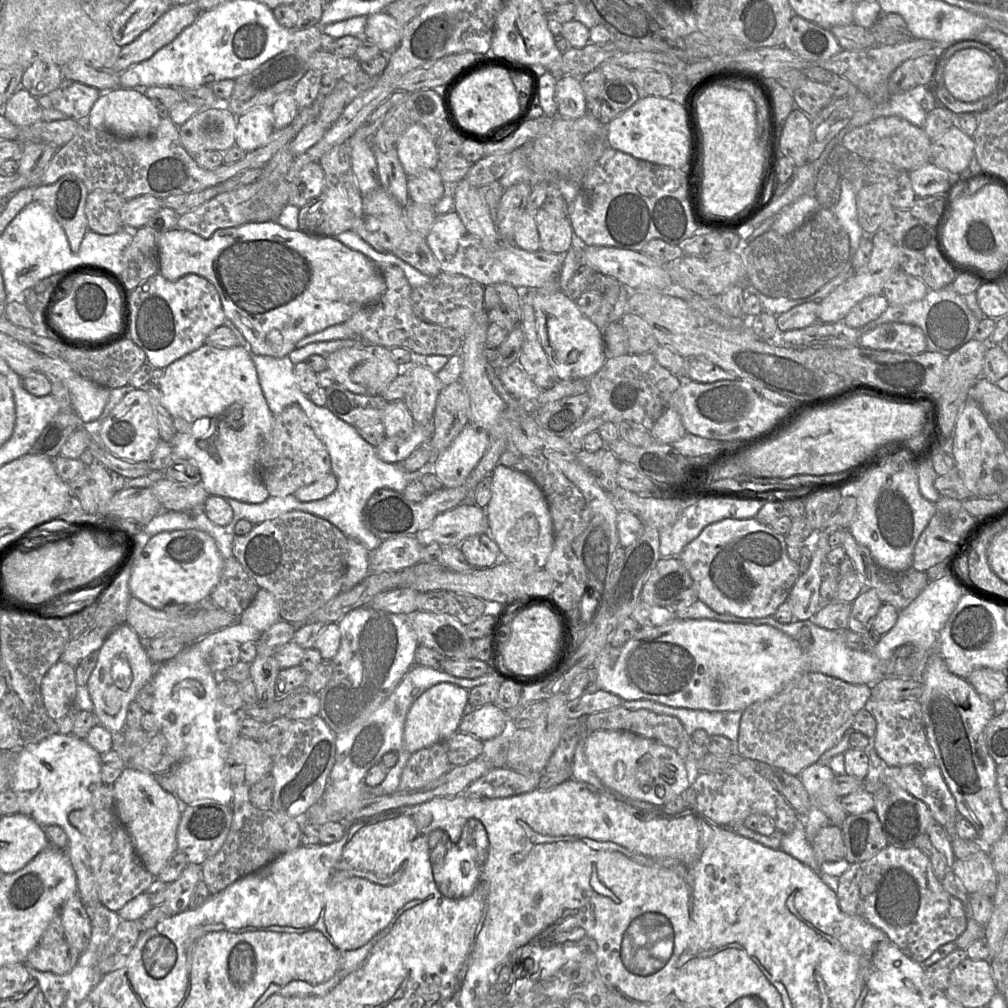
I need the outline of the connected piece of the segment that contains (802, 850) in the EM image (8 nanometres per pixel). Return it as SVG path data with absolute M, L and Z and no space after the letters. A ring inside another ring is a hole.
M799 817L793 831L781 836L780 849L814 872L820 873L820 863L815 857L811 841L807 839L805 833L804 818Z

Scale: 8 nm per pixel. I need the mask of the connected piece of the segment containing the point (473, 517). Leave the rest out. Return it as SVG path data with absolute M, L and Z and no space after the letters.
M472 501L438 515L429 527L414 536L422 546L432 543L459 546L465 539L483 533L489 533L485 510Z

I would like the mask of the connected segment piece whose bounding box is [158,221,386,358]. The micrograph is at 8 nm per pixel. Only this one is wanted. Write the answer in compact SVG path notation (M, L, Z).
M276 221L249 222L236 227L220 229L207 239L190 231L175 228L159 234L158 251L159 273L167 280L176 281L185 275L197 274L206 278L215 286L226 318L239 328L249 343L251 354L255 355L272 356L275 358L288 356L295 349L296 343L299 340L330 326L346 322L355 312L377 302L386 290L386 283L382 272L376 264L363 254L346 247L336 240L335 237L312 236L300 230L290 231L280 226Z

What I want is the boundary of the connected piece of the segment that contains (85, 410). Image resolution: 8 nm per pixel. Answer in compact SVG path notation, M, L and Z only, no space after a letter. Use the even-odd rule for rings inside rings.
M80 374L69 379L67 387L71 395L71 405L82 422L98 420L108 402L110 389Z

